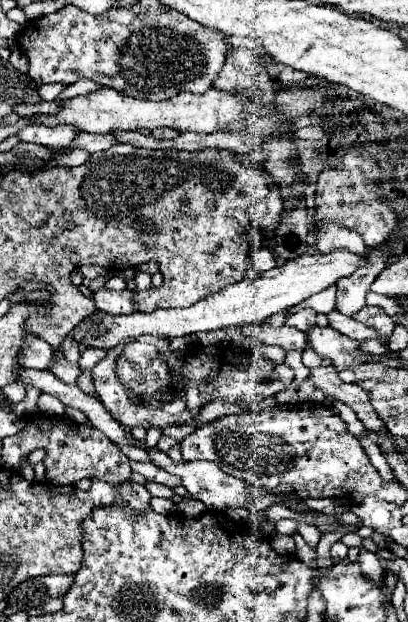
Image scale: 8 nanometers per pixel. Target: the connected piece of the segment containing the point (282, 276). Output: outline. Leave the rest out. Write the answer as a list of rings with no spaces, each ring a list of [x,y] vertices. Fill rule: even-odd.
[[[334,249],[330,253],[306,253],[298,259],[292,259],[290,263],[284,263],[282,267],[274,267],[266,273],[260,273],[256,279],[244,279],[240,283],[234,283],[230,287],[224,287],[218,293],[212,293],[192,307],[186,309],[156,309],[152,313],[132,313],[132,315],[106,315],[96,313],[100,323],[88,323],[82,321],[74,331],[72,337],[86,345],[86,347],[100,347],[100,349],[112,349],[124,339],[136,339],[144,333],[158,335],[158,337],[184,337],[198,331],[214,331],[224,329],[230,325],[244,325],[244,323],[262,323],[270,315],[280,313],[282,309],[288,309],[292,305],[298,305],[306,297],[312,297],[326,289],[328,285],[334,285],[340,277],[352,275],[358,267],[362,267],[368,261],[368,255],[356,255],[348,249]],[[106,327],[106,333],[102,337],[94,337],[92,331]]]

